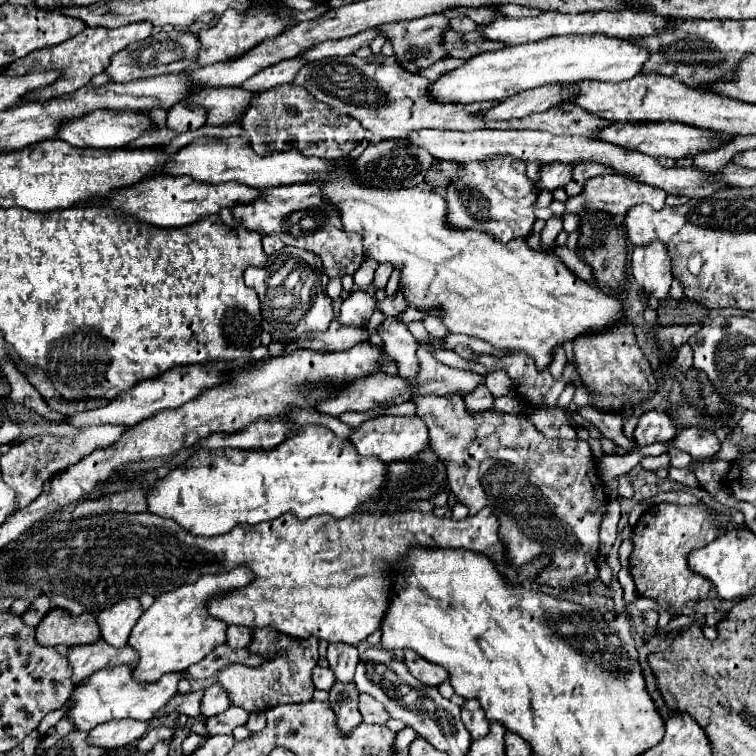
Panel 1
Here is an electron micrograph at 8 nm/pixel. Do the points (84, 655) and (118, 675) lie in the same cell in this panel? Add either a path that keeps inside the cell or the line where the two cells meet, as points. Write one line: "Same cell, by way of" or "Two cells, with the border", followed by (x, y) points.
Two cells, with the border (77, 684), (81, 683), (82, 681), (85, 681), (86, 677), (92, 676), (95, 672), (103, 670), (103, 668), (120, 665), (131, 665), (132, 667)

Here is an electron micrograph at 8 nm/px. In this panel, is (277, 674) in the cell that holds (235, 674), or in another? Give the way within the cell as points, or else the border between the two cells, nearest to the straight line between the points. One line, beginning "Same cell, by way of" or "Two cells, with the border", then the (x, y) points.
Same cell, by way of (256, 674)

